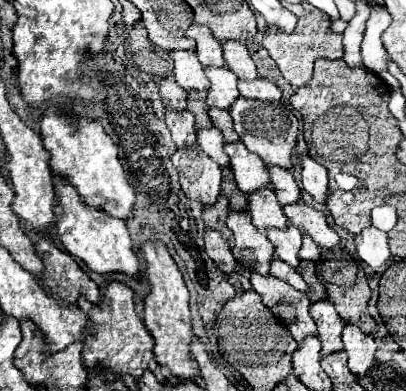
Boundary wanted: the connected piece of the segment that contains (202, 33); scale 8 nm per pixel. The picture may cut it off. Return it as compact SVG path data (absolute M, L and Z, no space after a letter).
M193 23L187 29L187 35L193 37L197 41L197 57L203 65L215 65L215 67L223 67L225 59L223 59L223 51L221 51L221 43L211 35L211 31L203 25Z

